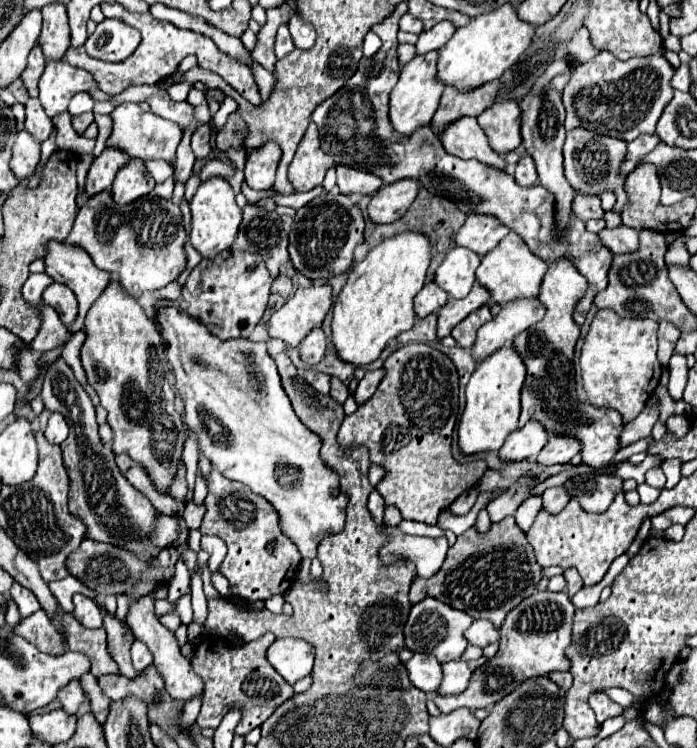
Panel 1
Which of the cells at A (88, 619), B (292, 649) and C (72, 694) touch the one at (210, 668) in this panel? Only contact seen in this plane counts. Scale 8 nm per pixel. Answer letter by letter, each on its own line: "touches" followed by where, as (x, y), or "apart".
A: apart
B: touches (275, 668)
C: apart

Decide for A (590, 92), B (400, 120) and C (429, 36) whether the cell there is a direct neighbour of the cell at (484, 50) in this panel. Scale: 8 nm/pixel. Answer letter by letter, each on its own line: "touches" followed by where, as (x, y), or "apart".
A: apart
B: touches (437, 70)
C: touches (449, 39)

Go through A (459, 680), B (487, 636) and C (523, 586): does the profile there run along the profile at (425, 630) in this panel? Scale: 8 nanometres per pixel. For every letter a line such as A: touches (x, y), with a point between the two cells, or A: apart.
A: touches (451, 660)
B: touches (465, 631)
C: touches (447, 604)

